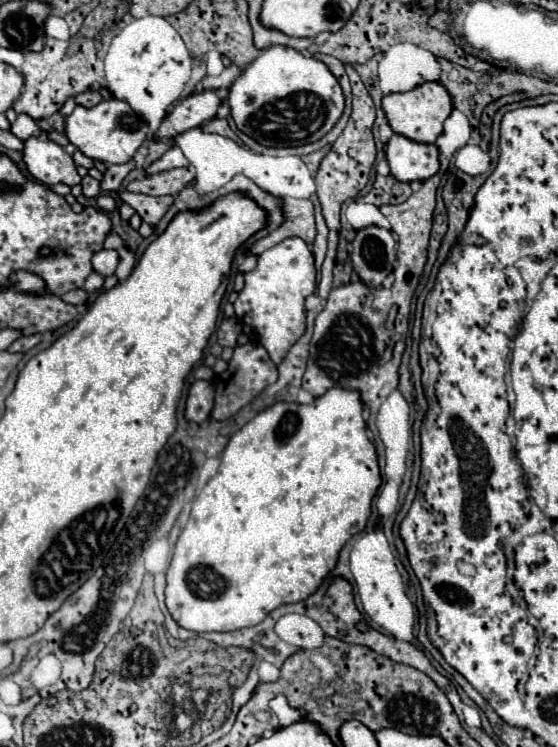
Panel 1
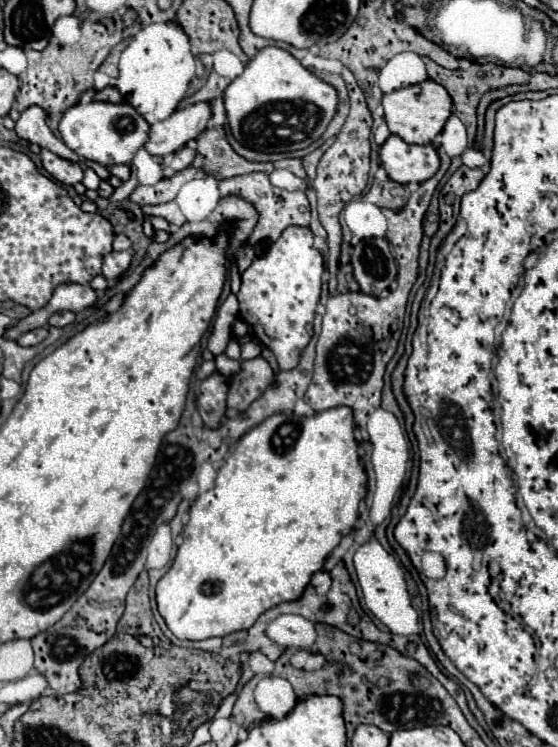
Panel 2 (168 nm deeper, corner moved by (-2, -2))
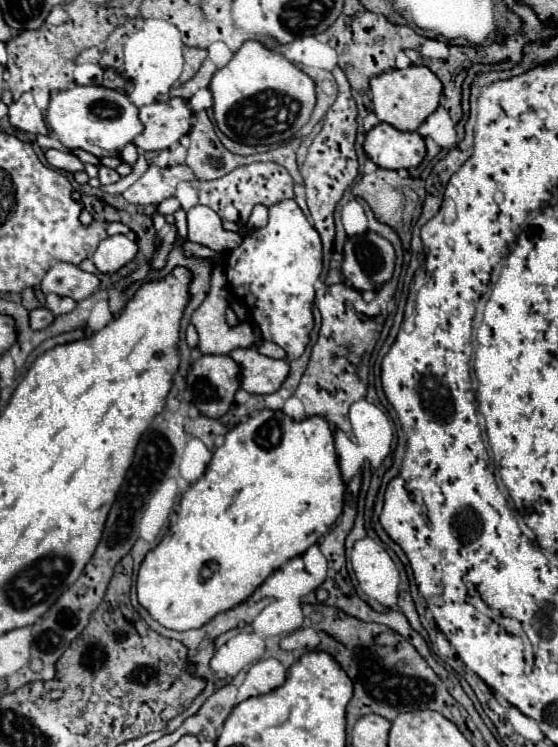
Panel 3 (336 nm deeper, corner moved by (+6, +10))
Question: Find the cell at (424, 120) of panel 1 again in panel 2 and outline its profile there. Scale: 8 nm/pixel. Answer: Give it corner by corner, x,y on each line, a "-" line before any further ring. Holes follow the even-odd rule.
426,79
418,85
410,85
410,87
404,87
404,89
384,95
382,107
386,113
384,117
386,117
390,133
402,137
406,143
426,145
426,143
434,141
434,137
442,131
444,123
448,121
448,117
452,113
452,99
442,85

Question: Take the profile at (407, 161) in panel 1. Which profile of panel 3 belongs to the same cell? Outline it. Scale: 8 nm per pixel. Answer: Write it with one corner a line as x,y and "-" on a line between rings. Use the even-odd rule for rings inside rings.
378,123
366,133
366,155
382,169
418,167
426,155
424,139
418,133
404,133
388,123

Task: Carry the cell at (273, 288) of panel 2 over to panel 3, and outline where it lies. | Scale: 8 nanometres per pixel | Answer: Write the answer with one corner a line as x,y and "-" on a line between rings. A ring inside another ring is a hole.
294,199
270,207
268,225
246,233
244,241
230,251
224,273
234,297
250,309
250,319
260,327
264,339
280,345
288,353
288,361
298,359
314,327
312,303
314,283
322,273
322,241

